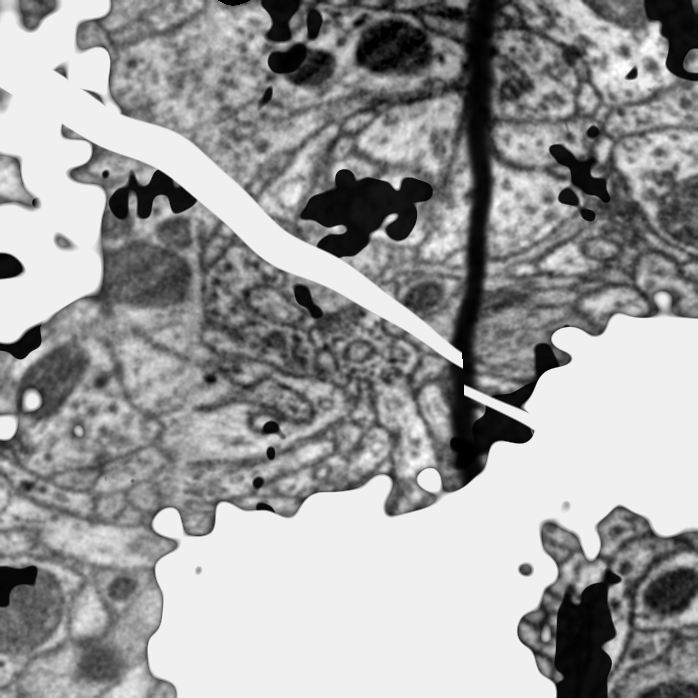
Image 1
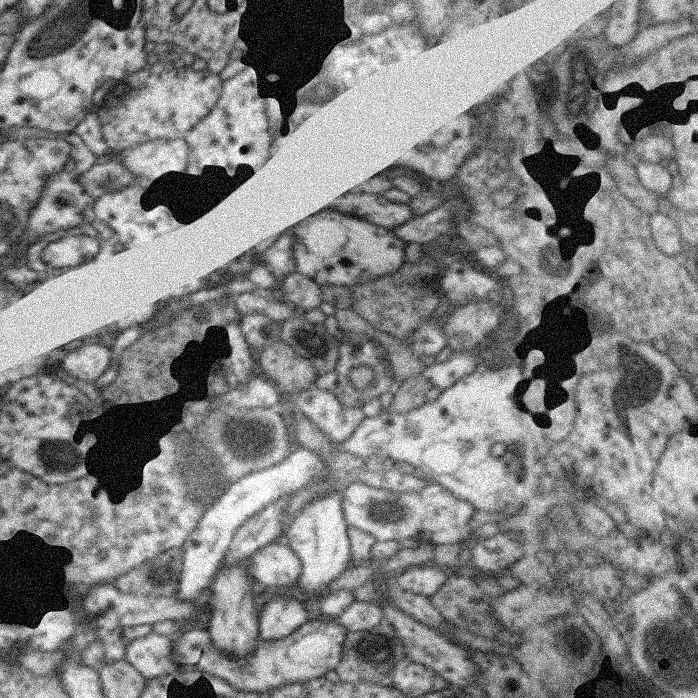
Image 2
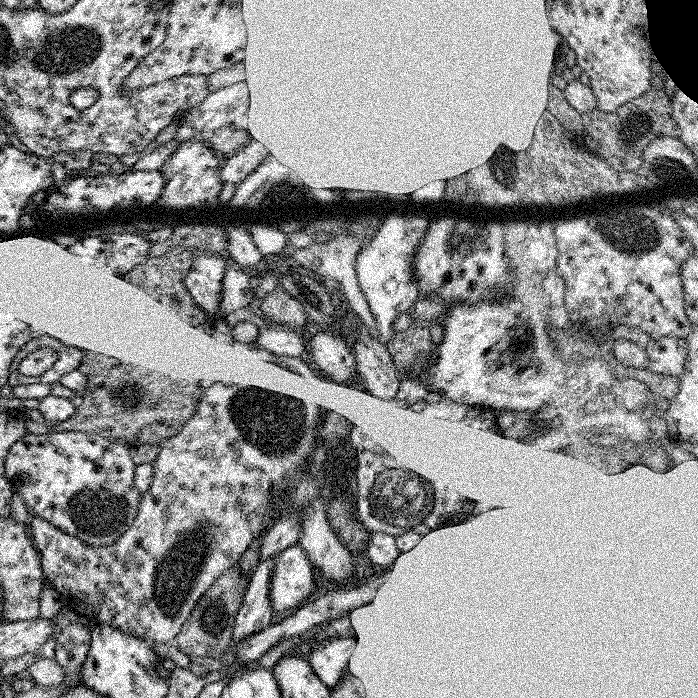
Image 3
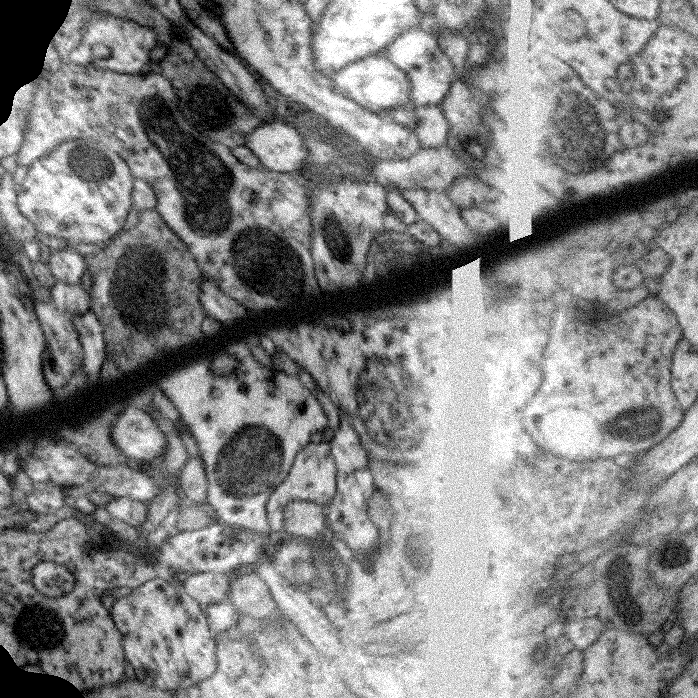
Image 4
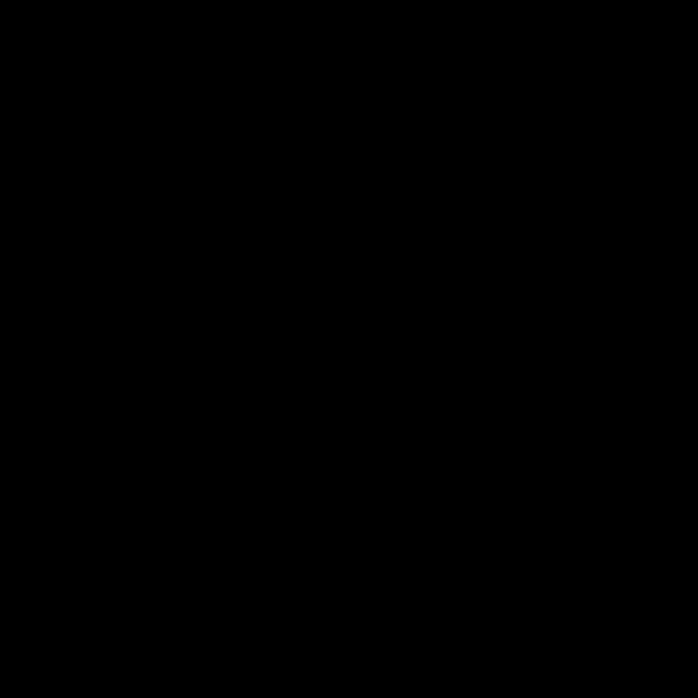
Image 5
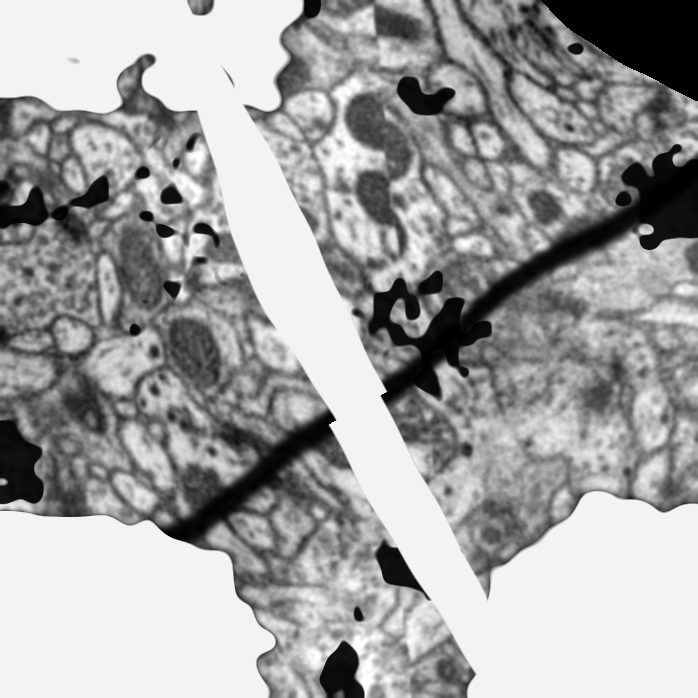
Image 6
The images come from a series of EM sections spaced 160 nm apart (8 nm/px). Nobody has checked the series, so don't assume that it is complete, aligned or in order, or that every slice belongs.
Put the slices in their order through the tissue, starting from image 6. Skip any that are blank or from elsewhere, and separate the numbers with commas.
6, 4, 3, 2, 1

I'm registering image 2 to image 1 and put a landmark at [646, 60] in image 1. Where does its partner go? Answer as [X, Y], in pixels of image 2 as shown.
[32, 85]

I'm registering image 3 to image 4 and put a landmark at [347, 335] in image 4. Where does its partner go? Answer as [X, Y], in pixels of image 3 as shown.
[397, 298]

